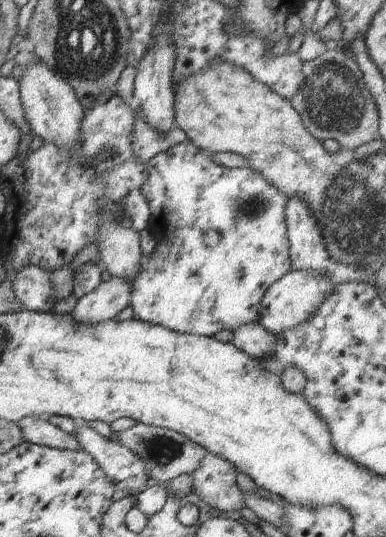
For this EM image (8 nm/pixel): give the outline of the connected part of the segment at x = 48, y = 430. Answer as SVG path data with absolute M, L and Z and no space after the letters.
M26 416L17 424L22 432L24 442L59 450L77 450L81 447L74 436L69 436L46 419Z

